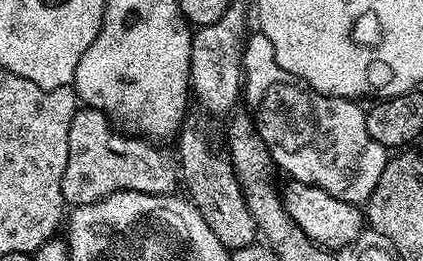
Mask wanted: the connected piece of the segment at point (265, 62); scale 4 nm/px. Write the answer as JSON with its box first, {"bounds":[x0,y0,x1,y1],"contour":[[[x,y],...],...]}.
{"bounds":[242,31,390,205],"contour":[[[259,31],[253,32],[244,43],[242,97],[244,101],[248,100],[247,108],[256,123],[256,134],[262,143],[266,143],[272,164],[279,172],[281,169],[289,173],[287,176],[291,180],[318,187],[338,199],[349,201],[351,205],[367,202],[382,179],[382,171],[389,163],[390,153],[374,139],[370,139],[370,131],[366,131],[365,110],[359,109],[355,100],[327,97],[317,89],[312,89],[302,79],[290,75],[290,71],[278,67],[274,43],[270,43],[270,39],[266,39],[266,35]]]}

